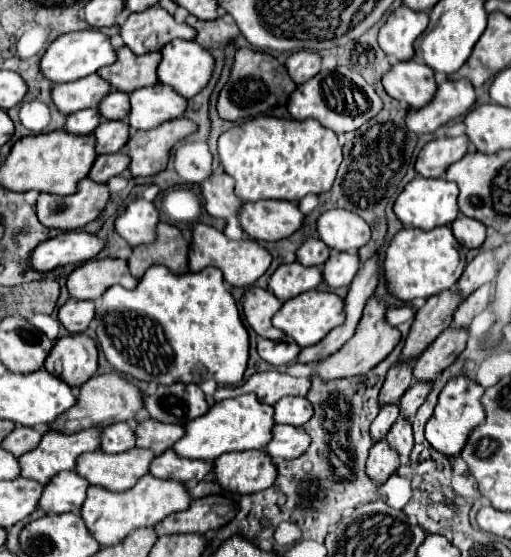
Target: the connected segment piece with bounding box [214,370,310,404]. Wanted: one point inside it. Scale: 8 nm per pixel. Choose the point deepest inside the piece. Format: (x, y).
(269, 386)

